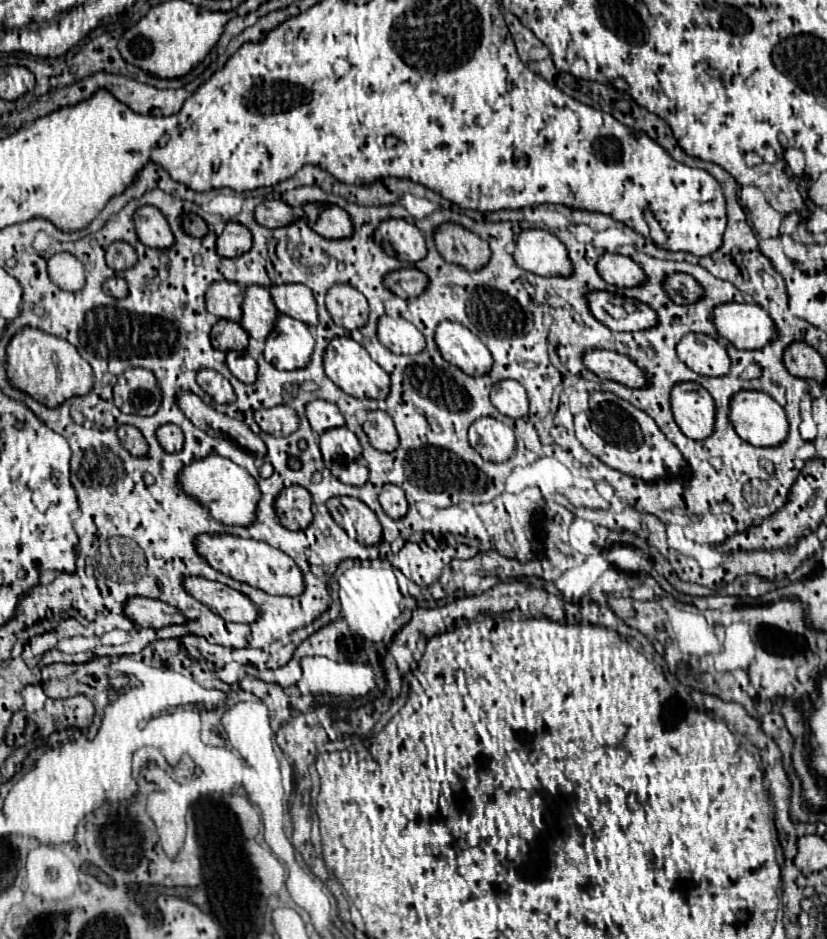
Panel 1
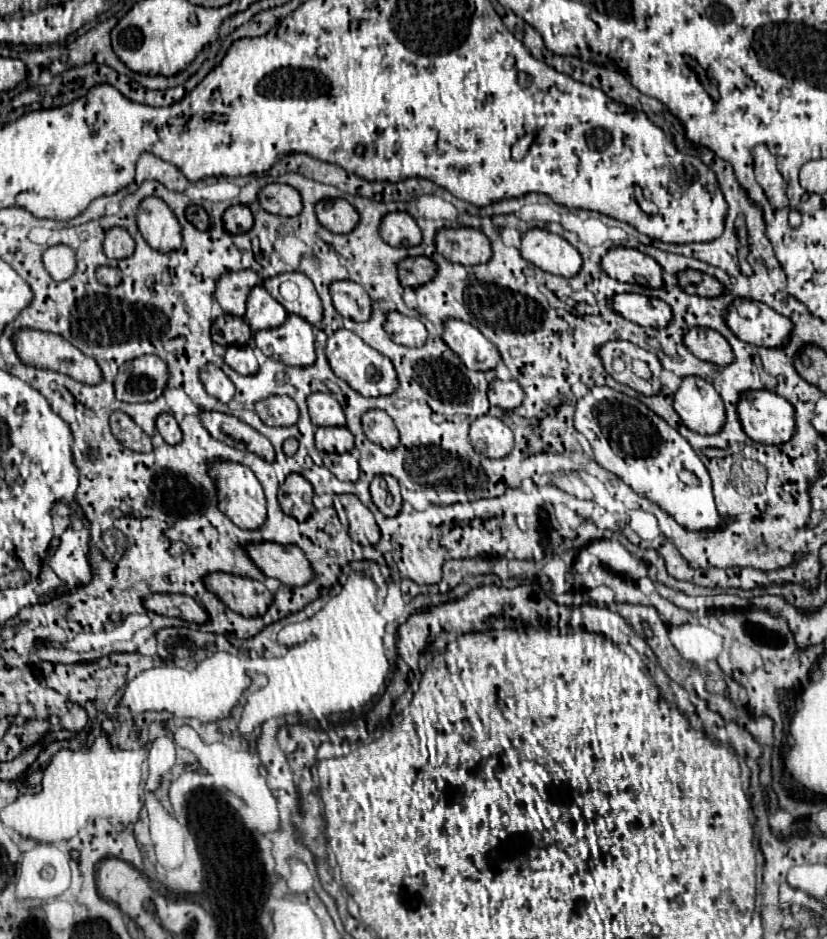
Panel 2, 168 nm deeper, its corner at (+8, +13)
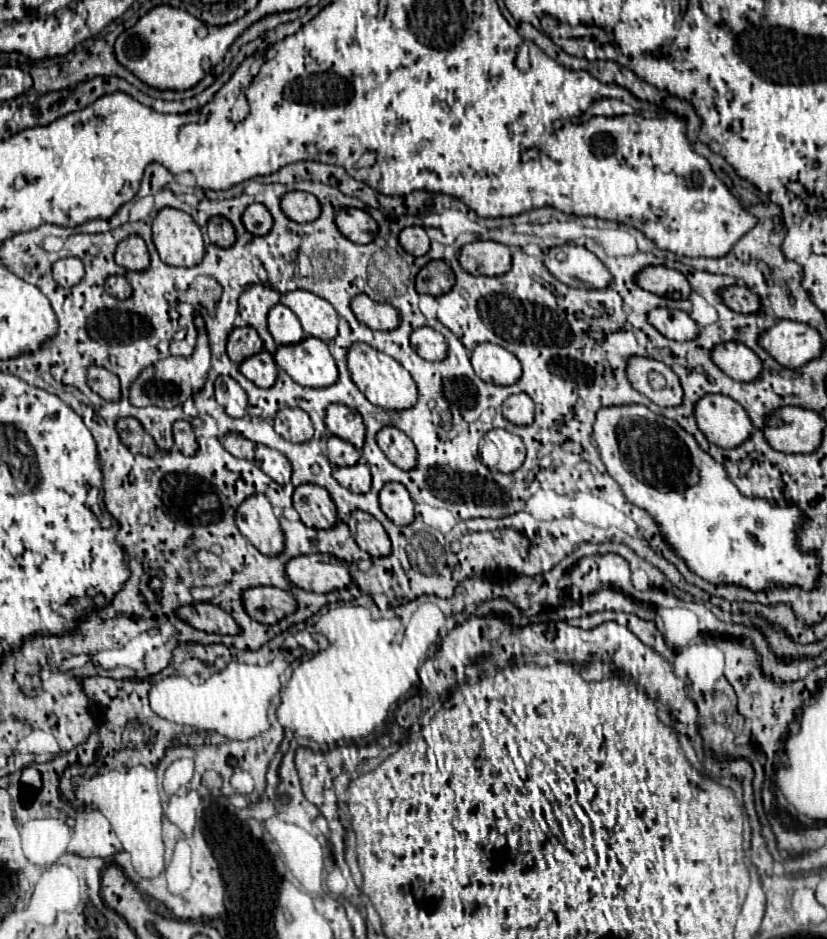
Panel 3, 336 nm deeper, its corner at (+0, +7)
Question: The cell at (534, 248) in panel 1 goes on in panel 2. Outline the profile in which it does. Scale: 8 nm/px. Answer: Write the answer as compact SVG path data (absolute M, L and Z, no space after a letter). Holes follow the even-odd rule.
M529 229L521 237L519 251L523 259L553 275L573 277L581 269L579 251L563 237L549 233L547 229Z

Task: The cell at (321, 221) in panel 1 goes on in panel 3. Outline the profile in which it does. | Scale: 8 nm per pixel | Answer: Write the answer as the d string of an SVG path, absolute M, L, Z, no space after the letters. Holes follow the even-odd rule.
M343 209L339 211L335 223L353 243L371 243L379 231L377 221L365 209Z

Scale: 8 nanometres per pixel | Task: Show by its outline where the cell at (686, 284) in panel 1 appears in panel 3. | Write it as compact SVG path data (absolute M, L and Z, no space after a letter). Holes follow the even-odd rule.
M727 287L723 289L723 301L729 309L739 313L757 313L761 309L761 299L747 287Z

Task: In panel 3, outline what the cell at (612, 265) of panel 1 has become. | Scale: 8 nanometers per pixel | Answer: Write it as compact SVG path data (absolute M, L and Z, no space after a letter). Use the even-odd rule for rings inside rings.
M647 267L637 275L637 283L659 297L671 297L671 293L679 291L683 299L691 295L691 285L687 277L675 269L667 267Z

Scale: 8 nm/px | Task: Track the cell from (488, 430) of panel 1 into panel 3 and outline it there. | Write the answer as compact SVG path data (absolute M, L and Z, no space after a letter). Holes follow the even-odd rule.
M503 429L486 433L481 439L479 453L484 465L501 473L513 473L525 461L525 445L521 437Z

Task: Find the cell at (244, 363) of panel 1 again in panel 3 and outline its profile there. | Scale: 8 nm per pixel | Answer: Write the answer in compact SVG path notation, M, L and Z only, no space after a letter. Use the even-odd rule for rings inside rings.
M265 349L259 355L253 355L253 357L245 359L239 365L239 369L241 369L241 373L249 381L253 381L257 387L263 387L263 389L269 389L277 381L277 365L275 365L275 359Z

